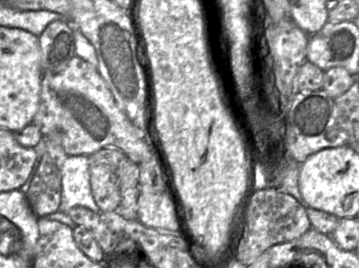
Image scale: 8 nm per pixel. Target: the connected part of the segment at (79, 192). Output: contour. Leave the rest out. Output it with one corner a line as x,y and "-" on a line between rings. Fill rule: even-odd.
68,156
61,170
61,199
58,212
74,207
84,207
101,212
94,201
90,187
89,157

